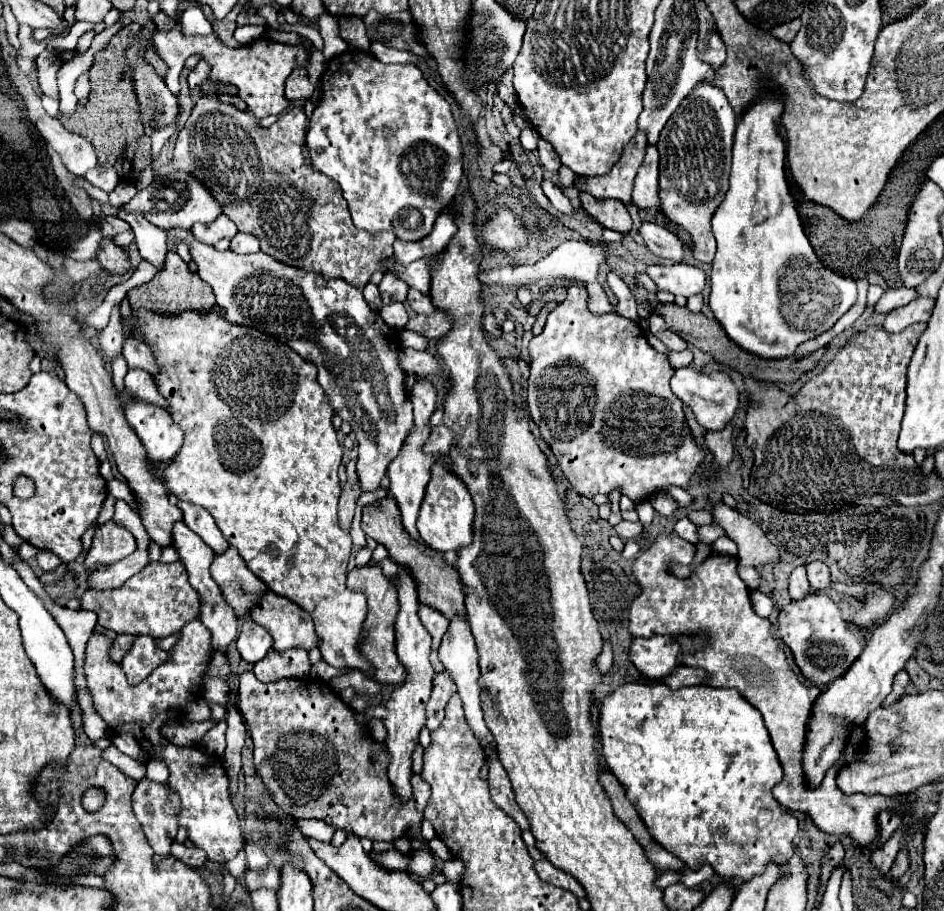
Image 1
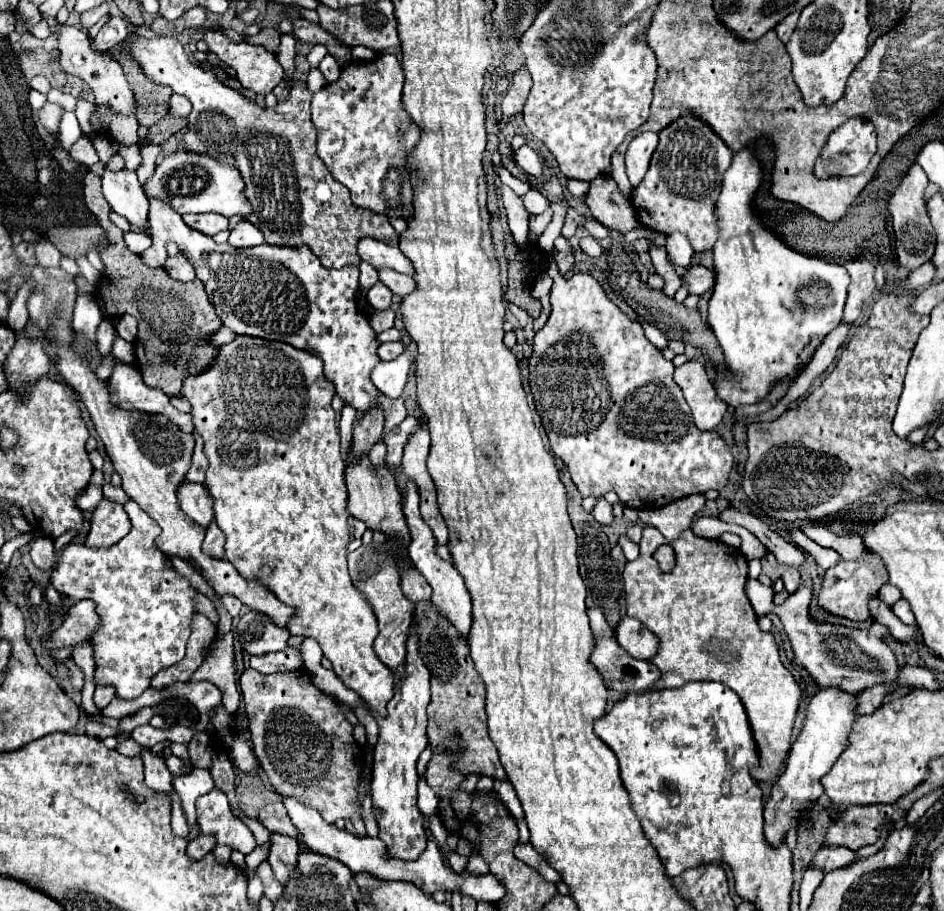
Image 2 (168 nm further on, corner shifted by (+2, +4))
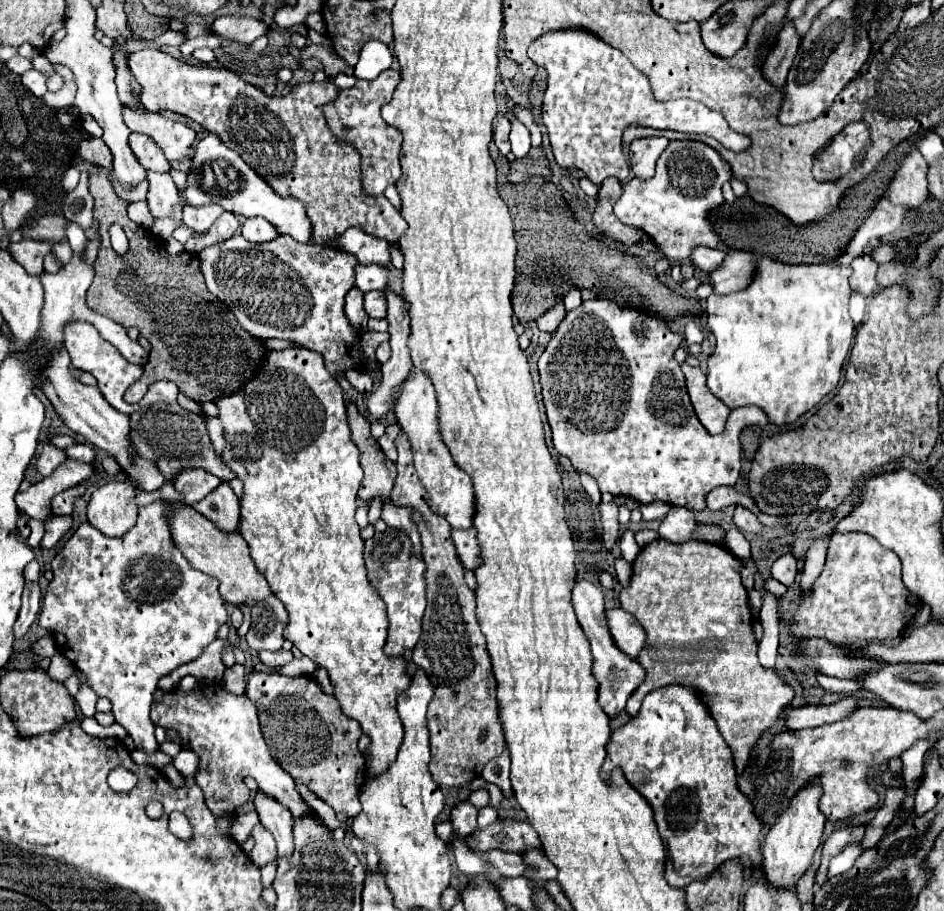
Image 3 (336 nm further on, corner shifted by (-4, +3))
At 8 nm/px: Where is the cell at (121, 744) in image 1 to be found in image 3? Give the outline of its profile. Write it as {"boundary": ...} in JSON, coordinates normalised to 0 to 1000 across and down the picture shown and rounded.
{"boundary":[[[82,739],[82,743],[86,745],[86,756],[84,756],[79,769],[82,769],[84,778],[86,778],[86,783],[88,783],[90,787],[96,787],[96,785],[101,785],[101,772],[103,772],[105,765],[94,756],[94,752],[90,750],[90,745],[88,745],[86,739]]]}

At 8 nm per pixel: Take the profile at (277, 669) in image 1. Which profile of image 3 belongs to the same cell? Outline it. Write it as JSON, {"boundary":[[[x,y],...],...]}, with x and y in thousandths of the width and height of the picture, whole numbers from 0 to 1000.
{"boundary":[[[296,712],[296,715],[276,715],[274,721],[283,730],[302,730],[302,728],[306,728],[310,723],[310,717],[302,715],[302,712]]]}

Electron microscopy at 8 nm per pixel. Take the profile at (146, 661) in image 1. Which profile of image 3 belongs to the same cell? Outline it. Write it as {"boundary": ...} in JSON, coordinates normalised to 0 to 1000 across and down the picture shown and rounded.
{"boundary":[[[175,552],[147,557],[145,574],[128,589],[113,589],[96,574],[88,574],[54,616],[56,636],[46,655],[41,686],[50,690],[60,712],[88,739],[92,752],[120,772],[120,785],[135,800],[149,824],[164,827],[164,798],[158,791],[158,774],[166,748],[194,728],[204,726],[228,701],[230,690],[243,682],[238,660],[232,653],[232,638],[202,622],[181,592]]]}

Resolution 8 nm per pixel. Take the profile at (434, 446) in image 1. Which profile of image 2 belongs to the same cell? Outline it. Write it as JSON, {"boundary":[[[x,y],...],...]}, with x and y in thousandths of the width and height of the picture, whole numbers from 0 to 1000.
{"boundary":[[[431,457],[418,472],[406,476],[406,485],[410,490],[410,509],[423,514],[425,512],[425,503],[427,503],[427,494],[433,485],[433,476],[438,476],[438,472],[442,472],[442,468],[450,468],[450,459],[440,459],[440,457]]]}

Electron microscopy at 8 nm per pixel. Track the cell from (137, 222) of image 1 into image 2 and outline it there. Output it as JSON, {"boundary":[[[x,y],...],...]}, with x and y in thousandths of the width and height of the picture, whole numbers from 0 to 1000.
{"boundary":[[[109,189],[109,215],[115,226],[149,255],[158,255],[158,220],[143,189]]]}

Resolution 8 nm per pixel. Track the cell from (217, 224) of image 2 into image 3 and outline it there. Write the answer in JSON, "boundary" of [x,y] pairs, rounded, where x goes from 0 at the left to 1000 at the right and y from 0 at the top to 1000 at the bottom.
{"boundary":[[[196,225],[194,227],[194,245],[198,249],[202,249],[209,256],[219,254],[228,240],[236,234],[238,229],[232,225],[215,225],[215,227],[207,227],[207,225]]]}

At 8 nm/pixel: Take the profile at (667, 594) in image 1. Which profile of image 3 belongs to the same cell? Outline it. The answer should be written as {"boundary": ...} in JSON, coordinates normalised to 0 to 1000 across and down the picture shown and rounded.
{"boundary":[[[694,592],[679,603],[671,616],[671,633],[662,647],[656,649],[658,666],[668,673],[685,695],[681,717],[673,726],[685,737],[685,745],[668,761],[662,780],[666,787],[677,783],[679,769],[692,756],[704,752],[730,752],[734,754],[757,789],[766,811],[774,820],[779,844],[787,846],[793,838],[798,816],[819,798],[829,778],[840,767],[840,756],[832,752],[819,734],[808,734],[802,723],[802,706],[798,697],[798,677],[791,662],[791,647],[785,642],[781,627],[781,614],[764,598],[740,596],[728,592],[728,596],[709,596],[707,592]]]}

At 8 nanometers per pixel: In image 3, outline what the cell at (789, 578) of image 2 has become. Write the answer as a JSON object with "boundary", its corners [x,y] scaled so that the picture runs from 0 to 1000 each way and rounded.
{"boundary":[[[827,609],[819,622],[817,622],[817,633],[823,636],[825,640],[829,640],[832,644],[840,642],[844,636],[844,622],[842,622],[842,611],[840,609]]]}

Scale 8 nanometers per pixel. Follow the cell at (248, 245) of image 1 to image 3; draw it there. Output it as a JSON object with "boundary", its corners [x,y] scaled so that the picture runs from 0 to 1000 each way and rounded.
{"boundary":[[[274,238],[262,240],[260,247],[255,249],[255,258],[268,267],[281,267],[281,265],[287,265],[293,260],[291,249],[287,249],[281,240],[274,240]]]}

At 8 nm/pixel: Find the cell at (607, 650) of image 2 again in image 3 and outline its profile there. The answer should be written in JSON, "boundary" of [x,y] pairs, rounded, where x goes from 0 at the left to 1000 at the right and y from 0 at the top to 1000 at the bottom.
{"boundary":[[[609,633],[609,642],[607,642],[607,655],[605,655],[607,668],[611,673],[611,679],[615,684],[615,690],[620,693],[624,706],[626,706],[626,717],[628,717],[628,741],[635,748],[635,774],[639,776],[639,780],[643,780],[645,789],[658,785],[658,780],[662,778],[662,772],[666,767],[666,763],[677,754],[677,750],[681,750],[683,745],[683,737],[681,732],[668,723],[666,719],[662,719],[660,715],[656,715],[645,697],[643,684],[641,684],[641,666],[639,666],[639,647],[635,642],[624,640],[618,633]]]}

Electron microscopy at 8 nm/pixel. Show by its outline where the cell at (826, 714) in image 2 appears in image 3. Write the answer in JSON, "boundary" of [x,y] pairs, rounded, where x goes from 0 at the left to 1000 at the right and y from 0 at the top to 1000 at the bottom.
{"boundary":[[[863,855],[859,862],[846,868],[846,873],[840,875],[836,888],[823,897],[821,906],[813,914],[808,928],[808,960],[815,974],[821,976],[842,974],[846,963],[857,954],[861,945],[861,936],[870,925],[872,906],[874,906],[874,895],[868,890],[868,877],[870,877],[870,864],[868,857]]]}

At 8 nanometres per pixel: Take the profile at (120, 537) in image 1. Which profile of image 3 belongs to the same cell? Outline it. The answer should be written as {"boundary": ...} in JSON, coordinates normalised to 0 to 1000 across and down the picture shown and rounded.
{"boundary":[[[120,526],[103,535],[92,557],[92,570],[107,585],[128,589],[145,572],[143,535],[128,526]]]}

